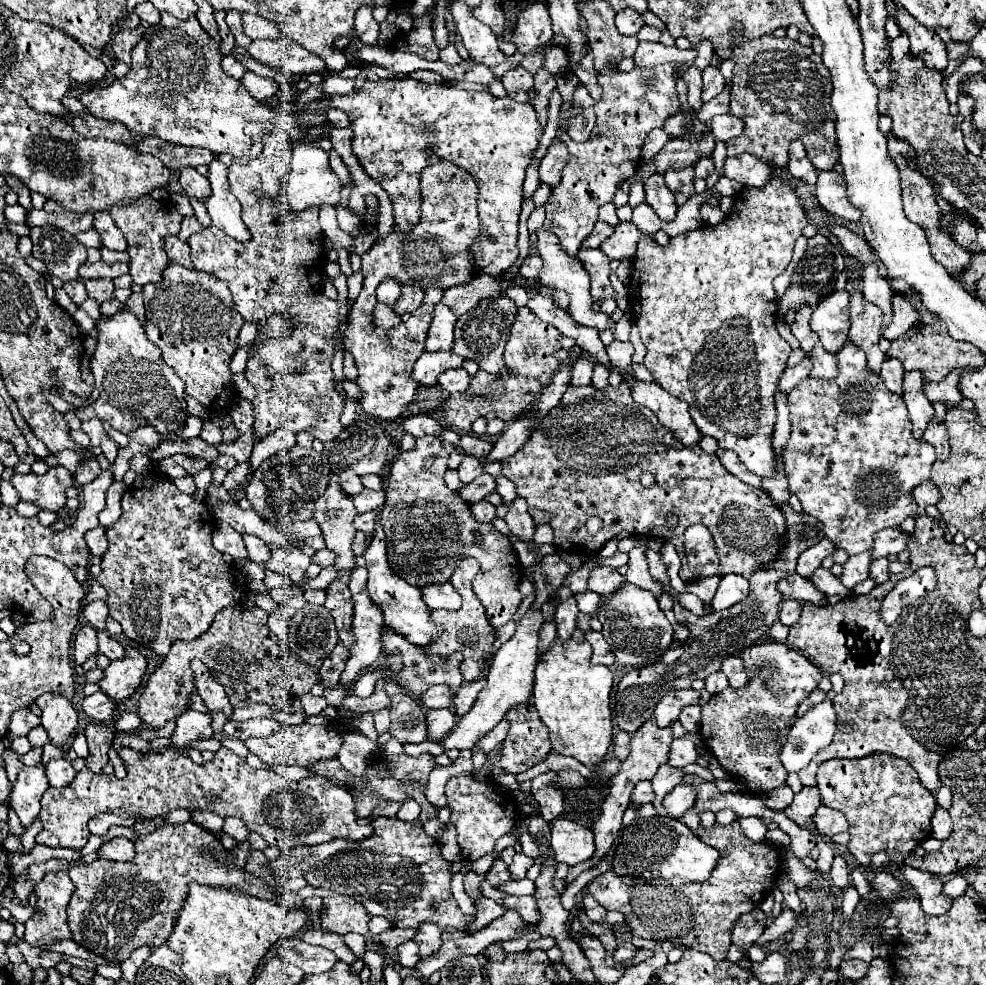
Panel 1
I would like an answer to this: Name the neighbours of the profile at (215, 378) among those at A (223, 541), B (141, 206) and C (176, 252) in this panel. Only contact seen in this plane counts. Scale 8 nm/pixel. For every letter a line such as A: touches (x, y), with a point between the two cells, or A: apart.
A: apart
B: touches (161, 277)
C: touches (181, 265)

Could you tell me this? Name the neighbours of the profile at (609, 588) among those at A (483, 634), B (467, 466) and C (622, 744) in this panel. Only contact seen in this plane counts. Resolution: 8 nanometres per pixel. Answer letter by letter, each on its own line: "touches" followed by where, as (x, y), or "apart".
A: apart
B: apart
C: apart

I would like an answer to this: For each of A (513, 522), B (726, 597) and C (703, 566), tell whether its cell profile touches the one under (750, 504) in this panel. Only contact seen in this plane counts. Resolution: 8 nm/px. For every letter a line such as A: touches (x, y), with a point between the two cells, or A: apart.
A: touches (527, 508)
B: touches (737, 574)
C: touches (713, 542)

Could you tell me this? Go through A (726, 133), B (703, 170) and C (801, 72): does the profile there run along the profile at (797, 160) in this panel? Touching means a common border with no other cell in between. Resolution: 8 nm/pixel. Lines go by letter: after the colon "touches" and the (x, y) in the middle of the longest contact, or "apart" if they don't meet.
A: apart
B: apart
C: touches (805, 152)

